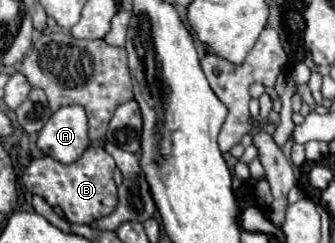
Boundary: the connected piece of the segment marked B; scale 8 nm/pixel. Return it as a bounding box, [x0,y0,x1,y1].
[23,146,117,224]

